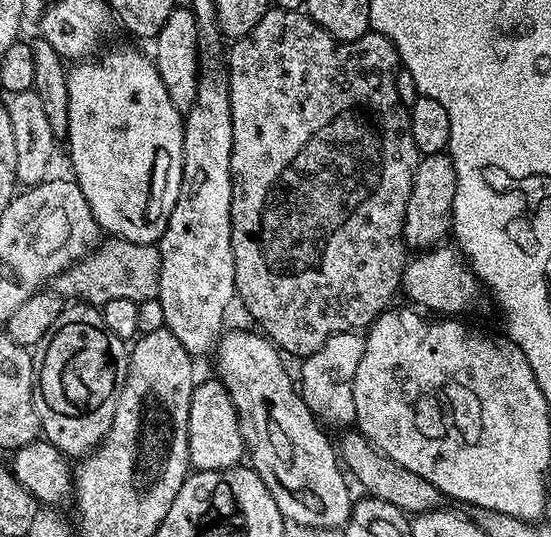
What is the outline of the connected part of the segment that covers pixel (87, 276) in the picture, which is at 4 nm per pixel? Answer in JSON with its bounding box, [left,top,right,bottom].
[51,237,161,307]

